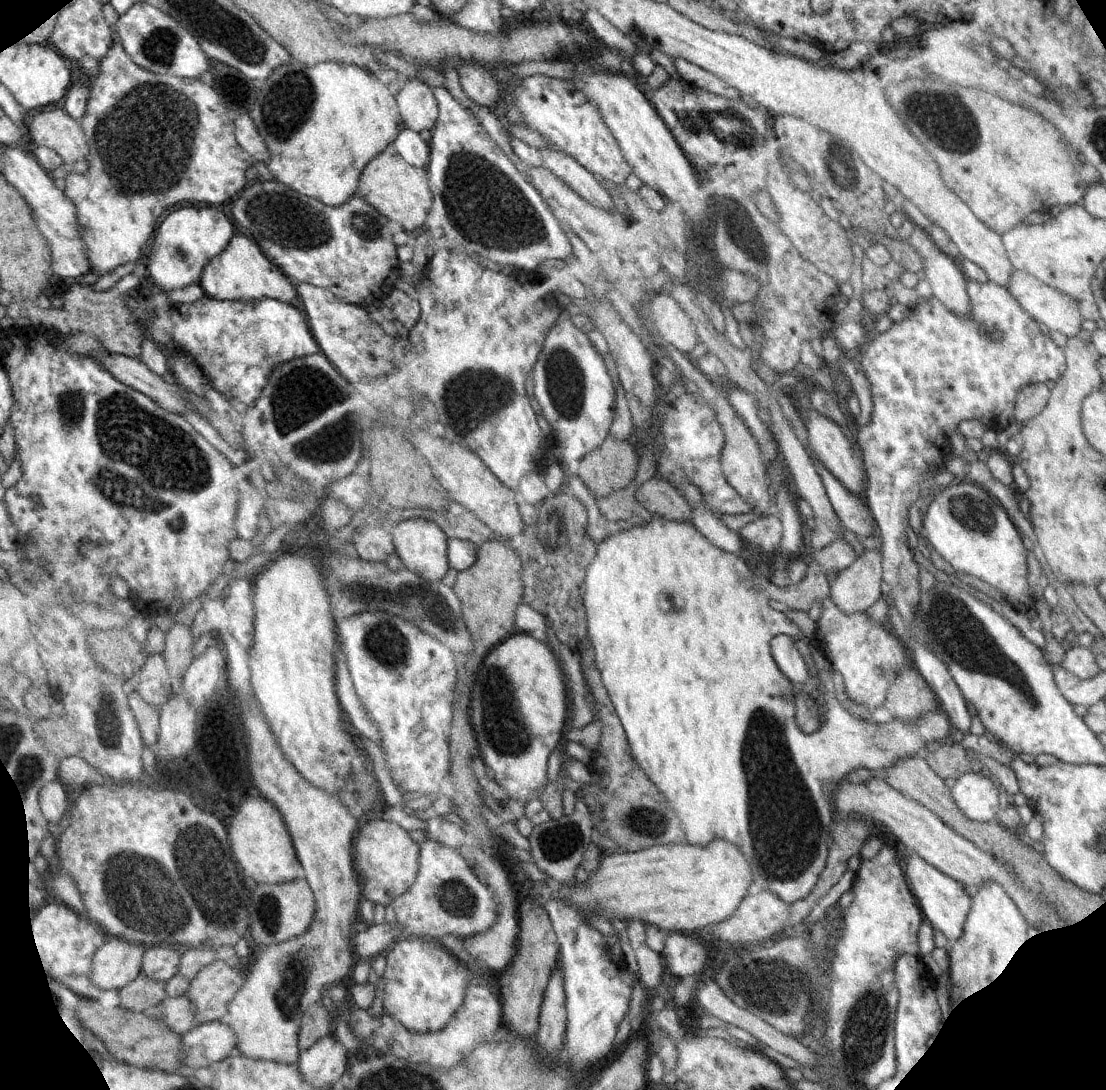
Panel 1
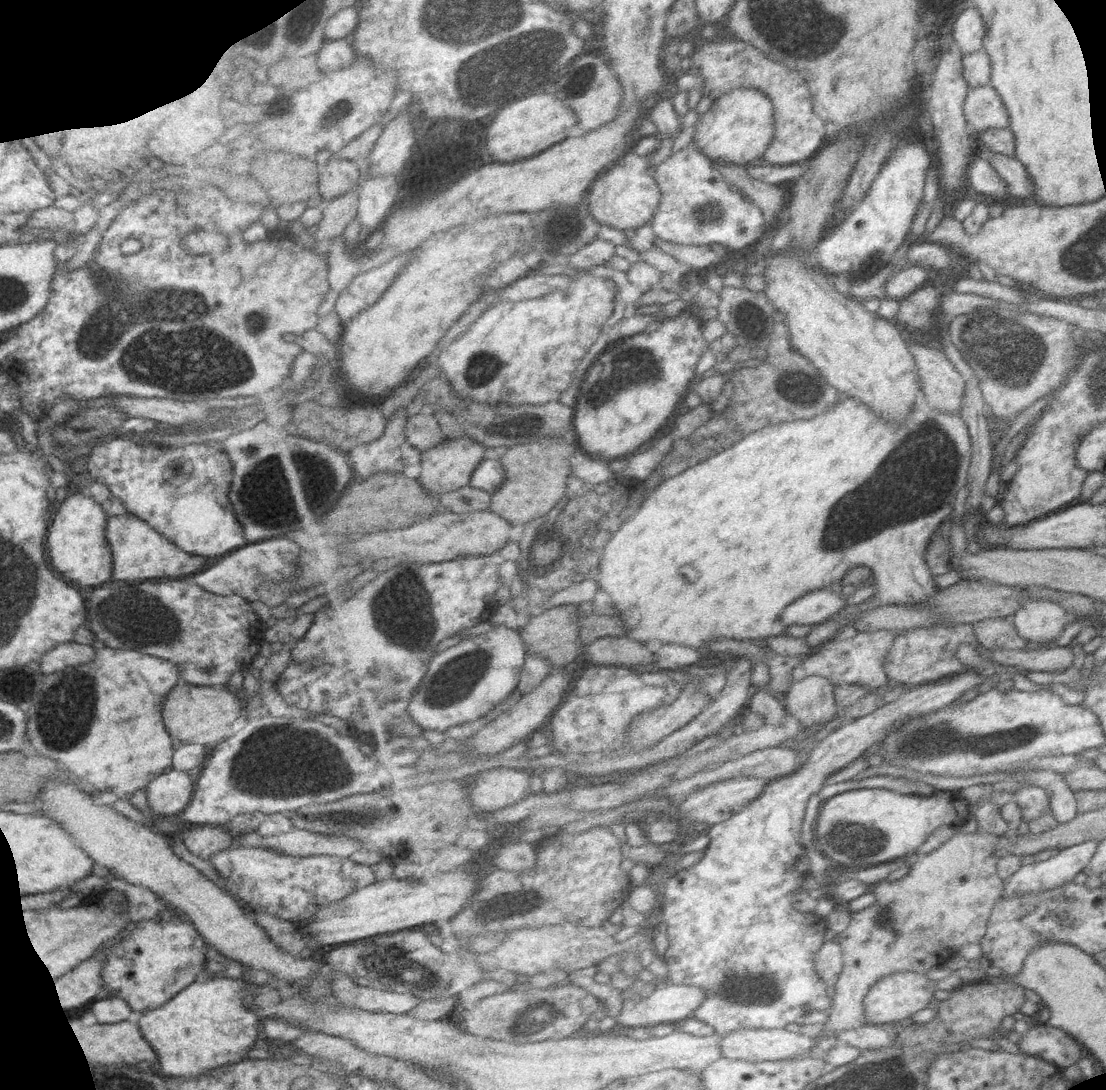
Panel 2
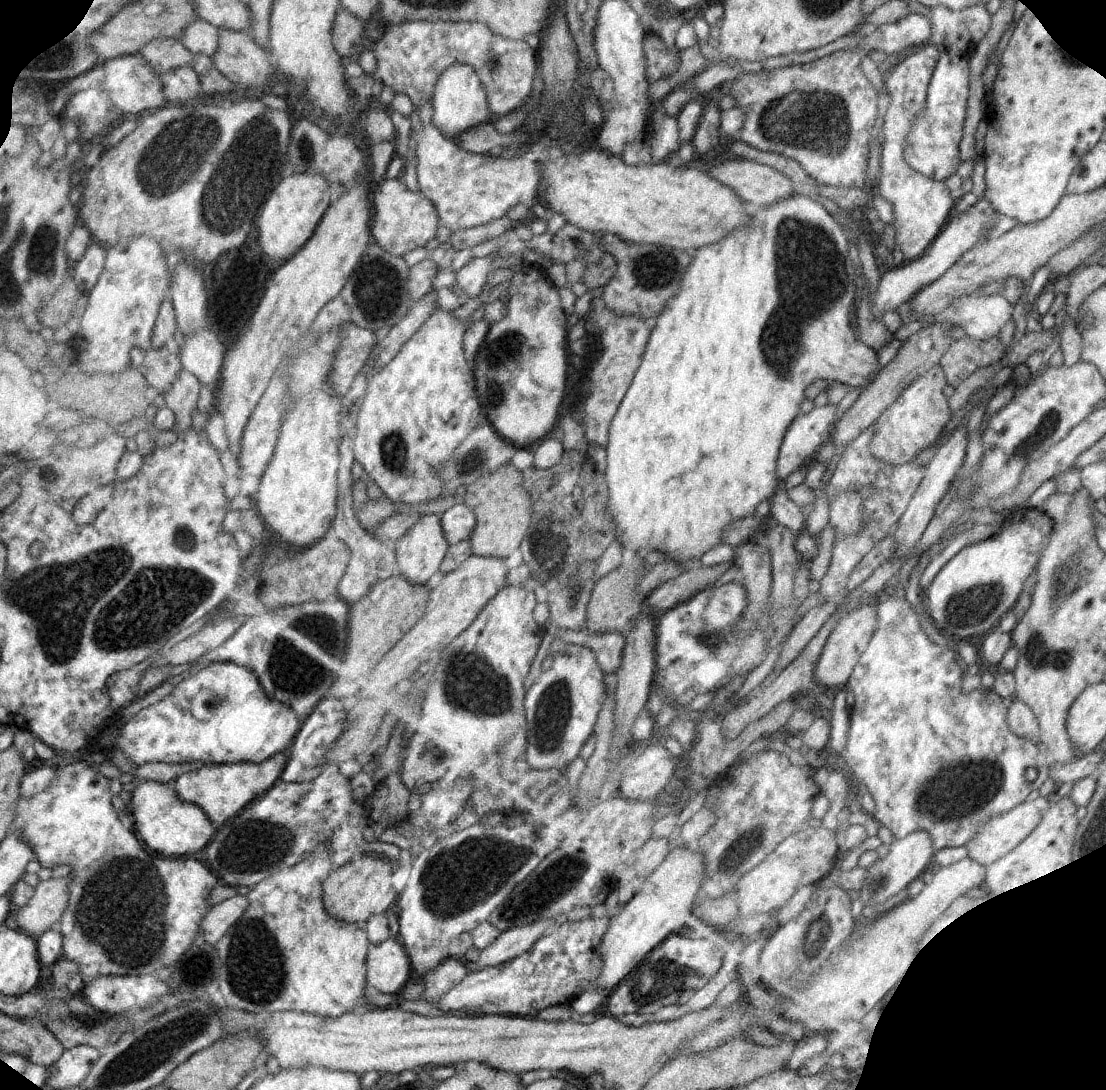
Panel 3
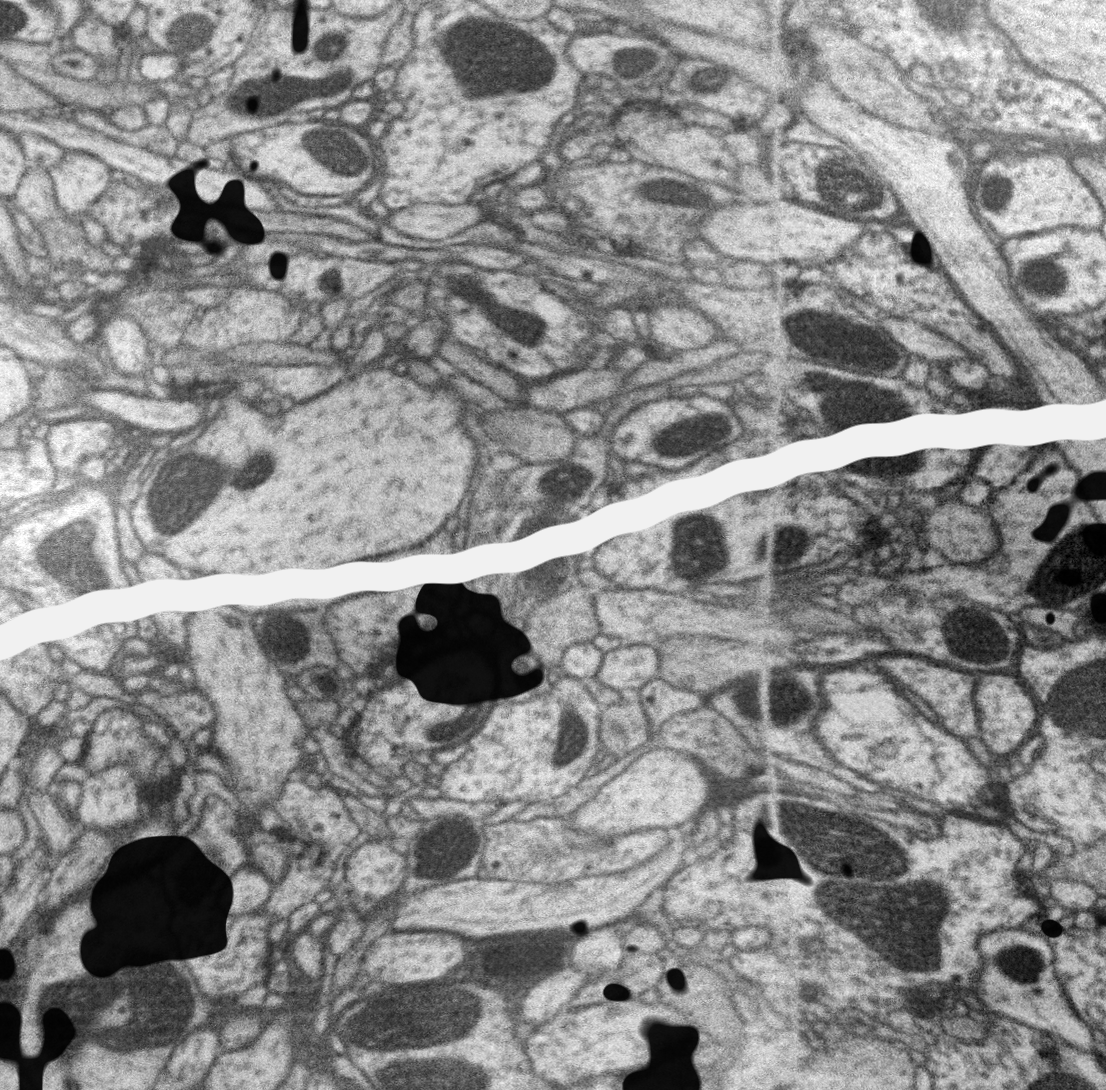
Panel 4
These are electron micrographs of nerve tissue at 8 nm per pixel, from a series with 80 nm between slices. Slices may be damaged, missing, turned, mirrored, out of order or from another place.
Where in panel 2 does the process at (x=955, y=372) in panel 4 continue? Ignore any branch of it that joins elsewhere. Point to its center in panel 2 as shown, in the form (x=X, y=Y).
(x=203, y=841)

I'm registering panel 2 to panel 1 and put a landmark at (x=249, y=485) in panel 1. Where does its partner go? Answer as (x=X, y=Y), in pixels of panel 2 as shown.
(x=283, y=395)

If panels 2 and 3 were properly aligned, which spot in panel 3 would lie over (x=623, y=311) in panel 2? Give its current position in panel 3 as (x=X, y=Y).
(x=474, y=314)

